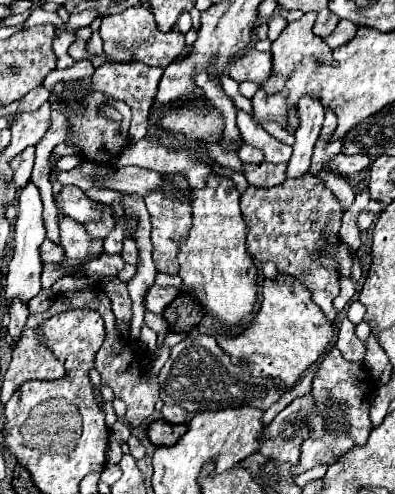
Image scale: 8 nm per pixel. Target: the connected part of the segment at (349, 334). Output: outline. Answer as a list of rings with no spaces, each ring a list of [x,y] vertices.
[[[343,318],[339,324],[339,334],[337,334],[337,344],[335,344],[345,360],[351,362],[363,362],[365,356],[365,346],[355,334],[355,324],[349,318]]]

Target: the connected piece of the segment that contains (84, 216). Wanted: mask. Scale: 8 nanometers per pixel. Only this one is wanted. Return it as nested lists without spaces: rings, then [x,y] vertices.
[[[63,186],[59,194],[53,194],[53,200],[55,200],[55,206],[59,208],[59,212],[63,212],[65,216],[69,216],[81,224],[101,218],[99,210],[95,208],[95,202],[89,200],[83,194],[83,190],[79,190],[77,186]]]

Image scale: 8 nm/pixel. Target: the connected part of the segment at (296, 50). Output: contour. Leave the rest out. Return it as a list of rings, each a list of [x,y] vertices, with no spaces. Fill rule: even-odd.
[[[315,12],[303,14],[299,20],[289,22],[281,36],[273,42],[273,74],[263,82],[265,92],[283,90],[285,80],[291,76],[293,68],[305,58],[315,56],[321,64],[331,64],[331,48],[323,42],[323,38],[313,34]]]

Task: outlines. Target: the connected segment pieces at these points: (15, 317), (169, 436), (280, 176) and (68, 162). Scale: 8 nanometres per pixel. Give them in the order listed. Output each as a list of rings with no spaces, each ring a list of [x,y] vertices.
[[[15,300],[15,302],[9,306],[9,316],[11,316],[11,322],[9,322],[9,336],[13,338],[11,342],[19,342],[21,332],[23,332],[25,322],[27,322],[27,316],[29,316],[27,304]]]
[[[153,422],[147,430],[149,440],[155,446],[173,446],[187,432],[187,424],[169,424],[169,422]]]
[[[243,162],[243,176],[247,178],[249,184],[261,186],[261,188],[271,188],[287,180],[285,164],[267,164],[267,162],[261,162],[261,164]]]
[[[68,155],[60,158],[56,164],[56,169],[50,173],[52,179],[56,179],[61,171],[69,171],[81,164],[81,157],[77,155]]]

